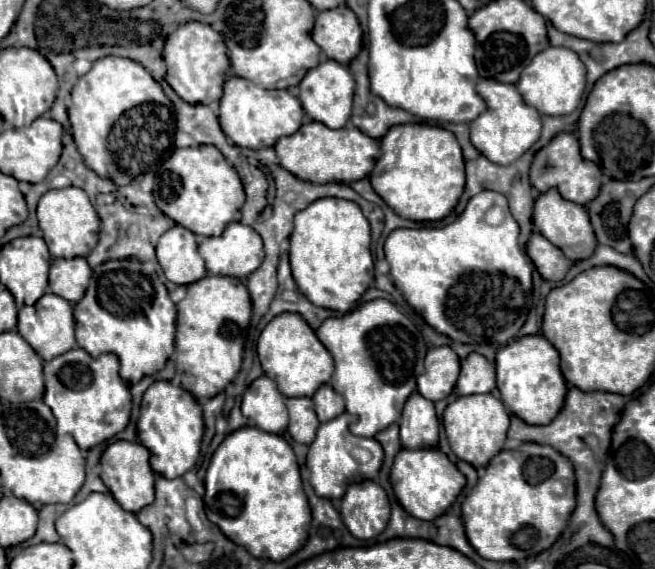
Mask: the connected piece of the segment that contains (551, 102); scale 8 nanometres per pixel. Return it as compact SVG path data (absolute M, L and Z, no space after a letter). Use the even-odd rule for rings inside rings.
M547 47L521 71L521 79L515 87L525 103L537 107L541 115L569 115L579 107L585 91L585 65L579 55L567 47Z

